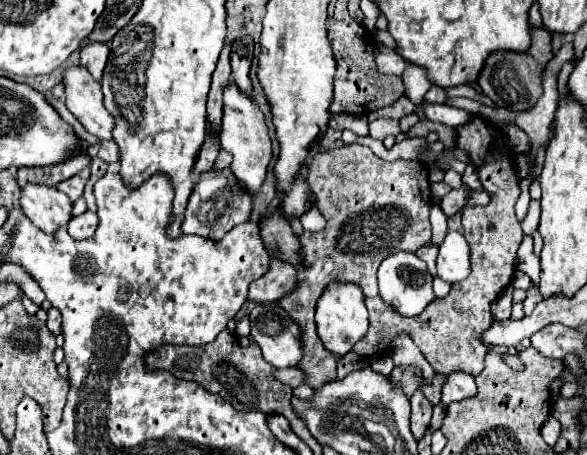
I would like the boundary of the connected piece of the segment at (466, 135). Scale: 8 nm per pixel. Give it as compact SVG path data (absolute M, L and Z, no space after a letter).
M471 117L469 123L457 127L457 147L469 155L469 161L479 171L479 181L491 195L491 203L487 207L463 209L463 235L471 247L469 277L455 283L445 299L435 299L415 317L403 317L397 311L391 311L381 297L365 299L365 307L369 311L369 331L363 339L359 339L359 343L355 343L353 351L363 357L381 357L389 353L387 347L397 333L409 333L437 373L463 371L475 377L483 371L485 355L491 349L491 345L479 339L479 335L493 325L491 303L507 285L511 285L515 273L515 253L523 239L521 223L515 217L515 203L521 191L513 169L513 155L503 147L503 135L497 127L491 127L479 117Z

